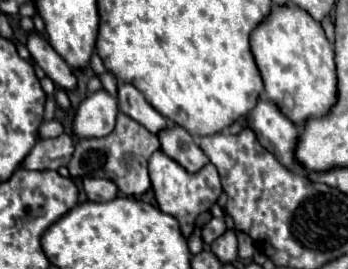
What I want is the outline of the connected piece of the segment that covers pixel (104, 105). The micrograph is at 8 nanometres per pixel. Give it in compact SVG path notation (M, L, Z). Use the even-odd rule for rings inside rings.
M105 88L89 94L75 112L73 128L81 138L101 138L109 136L119 114L117 98Z

